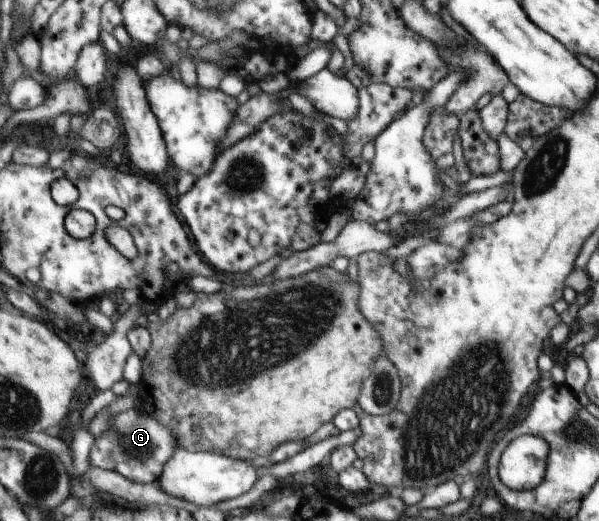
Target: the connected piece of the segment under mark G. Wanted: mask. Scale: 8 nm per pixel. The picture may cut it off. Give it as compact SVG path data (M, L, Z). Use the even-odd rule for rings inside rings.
M131 408L114 414L110 429L95 437L88 452L88 464L113 471L134 483L156 483L163 474L164 464L172 458L178 440L169 427L156 421L151 415Z

